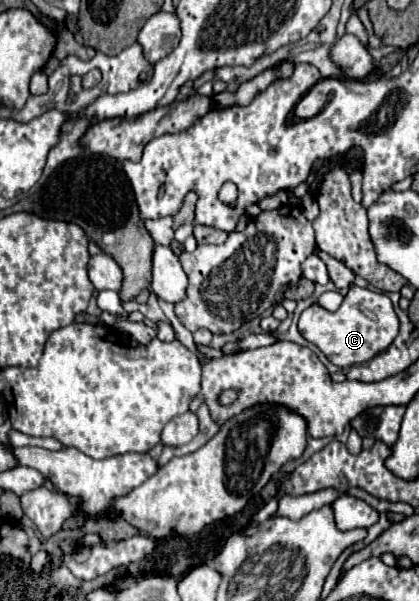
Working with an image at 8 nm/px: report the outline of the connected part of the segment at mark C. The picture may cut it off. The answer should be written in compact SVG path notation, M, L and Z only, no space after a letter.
M350 286L350 292L336 312L322 308L318 302L306 308L300 316L298 330L306 340L316 344L332 364L350 368L374 358L378 352L392 344L398 334L398 318L390 298L384 292Z

